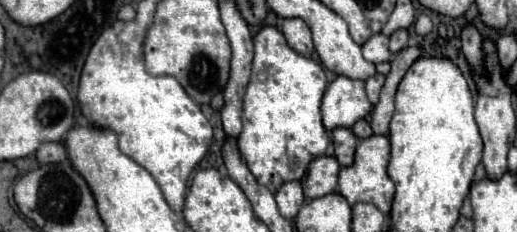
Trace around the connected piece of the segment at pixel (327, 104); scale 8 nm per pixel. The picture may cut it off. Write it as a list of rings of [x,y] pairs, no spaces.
[[[337,77],[327,87],[321,103],[323,125],[329,133],[335,127],[353,127],[353,123],[365,119],[369,111],[371,103],[365,95],[365,83],[347,77]]]

